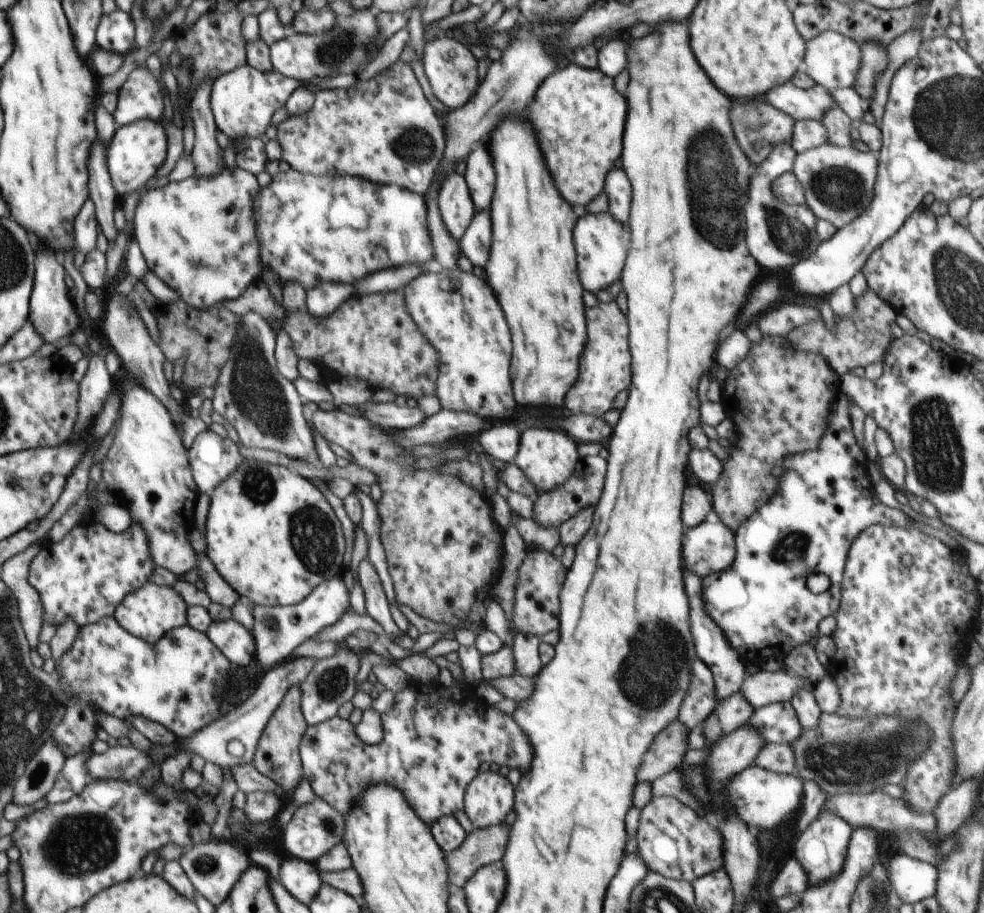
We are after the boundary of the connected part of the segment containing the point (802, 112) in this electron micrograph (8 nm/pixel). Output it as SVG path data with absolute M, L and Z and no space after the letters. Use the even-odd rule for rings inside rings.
M791 80L770 89L765 95L768 103L795 121L821 121L823 115L837 106L827 88L815 84L812 88L801 89L794 86Z

